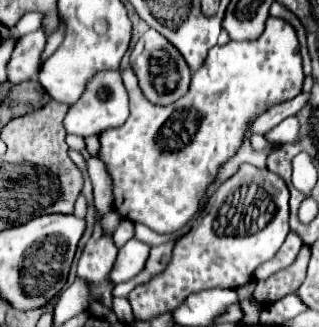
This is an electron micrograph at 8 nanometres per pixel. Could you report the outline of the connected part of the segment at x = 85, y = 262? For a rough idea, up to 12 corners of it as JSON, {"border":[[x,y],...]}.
{"border":[[97,212],[77,274],[91,282],[101,304],[111,306],[113,286],[105,278],[118,248],[103,232]]}

